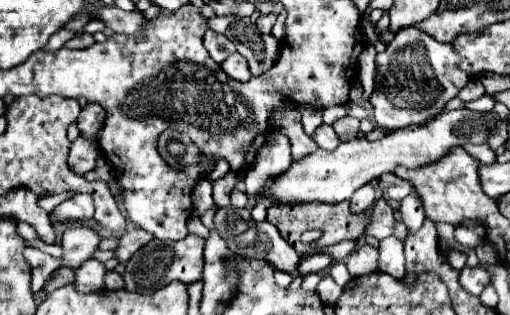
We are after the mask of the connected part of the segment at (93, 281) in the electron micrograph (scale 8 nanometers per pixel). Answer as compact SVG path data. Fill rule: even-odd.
M88 259L80 267L74 269L74 289L80 293L94 293L104 289L104 275L106 269L100 261Z

